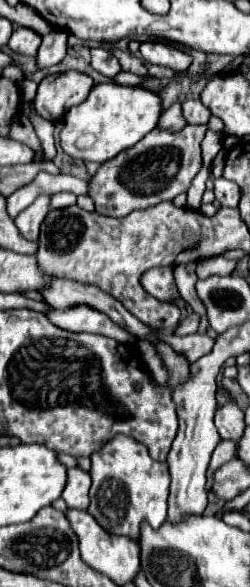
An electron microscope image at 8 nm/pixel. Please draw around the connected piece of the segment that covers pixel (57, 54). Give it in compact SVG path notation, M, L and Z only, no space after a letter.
M53 30L43 38L43 44L37 52L37 68L49 68L59 64L65 58L67 50L67 32Z

